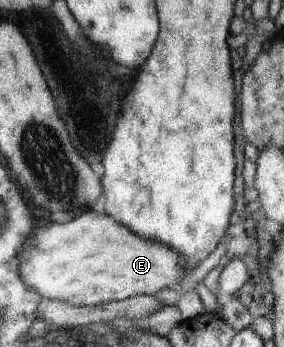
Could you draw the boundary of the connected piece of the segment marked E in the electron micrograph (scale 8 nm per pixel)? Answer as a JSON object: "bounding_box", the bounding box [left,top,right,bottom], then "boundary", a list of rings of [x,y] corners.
{"bounding_box":[21,211,192,307],"boundary":[[[88,211],[64,225],[52,223],[38,227],[34,249],[26,253],[21,271],[27,284],[43,298],[60,299],[76,307],[95,307],[98,303],[118,301],[130,295],[155,296],[177,290],[192,267],[186,265],[170,245],[144,241],[108,215]]]}

